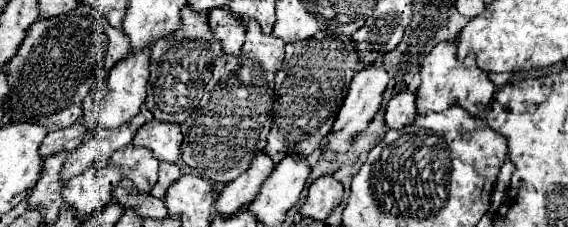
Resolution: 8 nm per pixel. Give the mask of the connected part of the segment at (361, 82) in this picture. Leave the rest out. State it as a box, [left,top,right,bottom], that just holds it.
[324,64,388,152]

